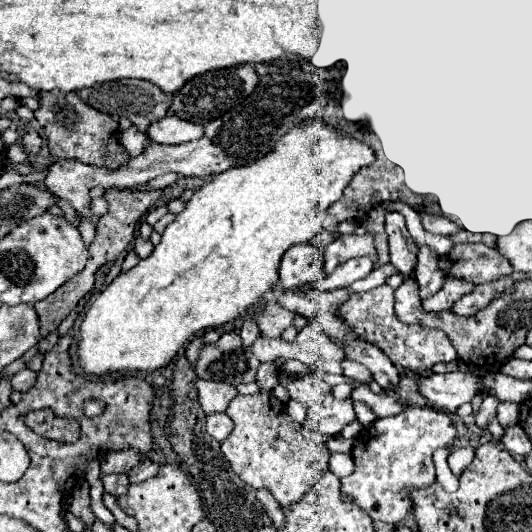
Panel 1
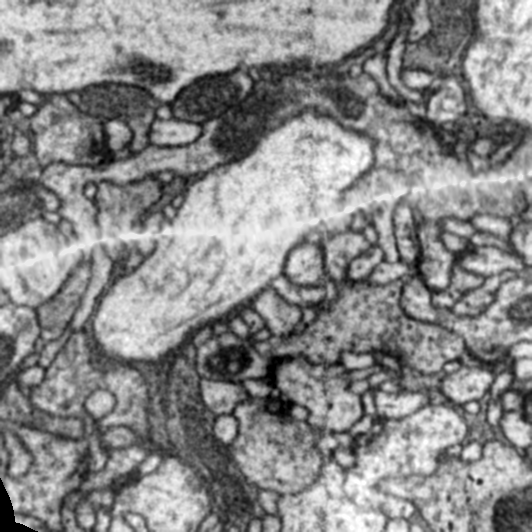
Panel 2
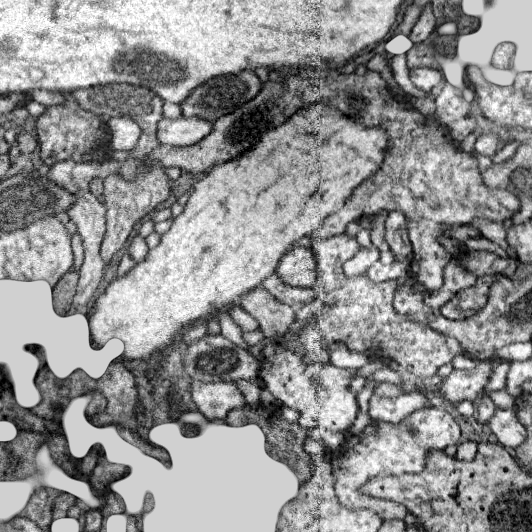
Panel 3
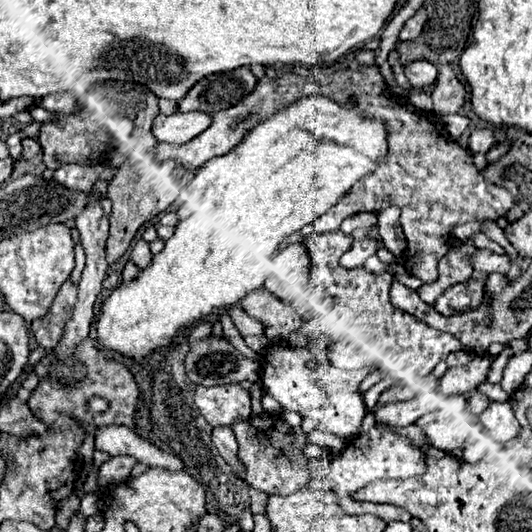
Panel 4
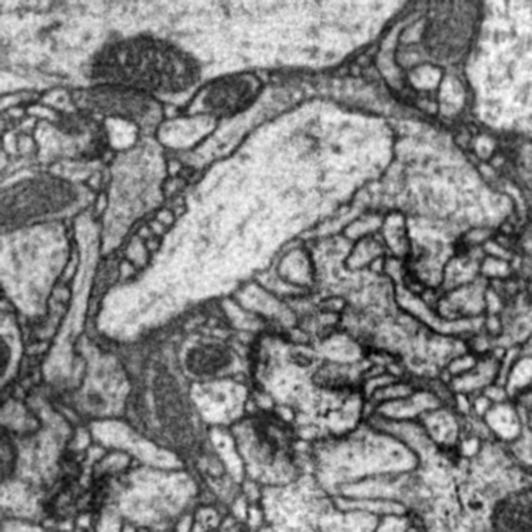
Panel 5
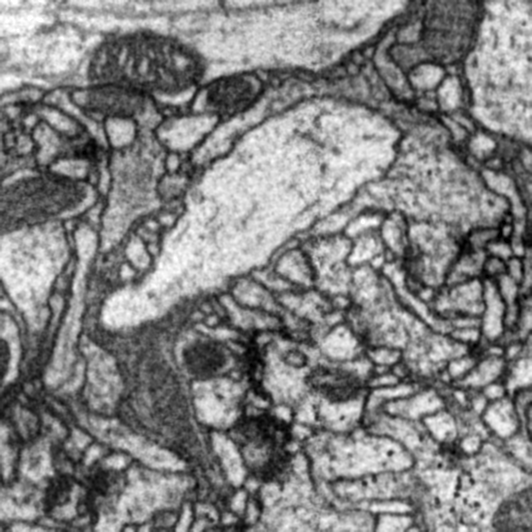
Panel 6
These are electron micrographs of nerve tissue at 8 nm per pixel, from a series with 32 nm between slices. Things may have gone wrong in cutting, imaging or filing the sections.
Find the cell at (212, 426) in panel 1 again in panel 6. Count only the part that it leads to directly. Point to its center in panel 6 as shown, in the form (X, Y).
(236, 472)

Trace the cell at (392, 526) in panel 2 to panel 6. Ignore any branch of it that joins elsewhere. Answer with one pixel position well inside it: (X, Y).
(390, 528)

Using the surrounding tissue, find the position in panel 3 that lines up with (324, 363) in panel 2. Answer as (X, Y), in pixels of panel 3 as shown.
(317, 365)

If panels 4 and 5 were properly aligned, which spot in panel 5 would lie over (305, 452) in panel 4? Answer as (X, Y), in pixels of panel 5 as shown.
(301, 448)

